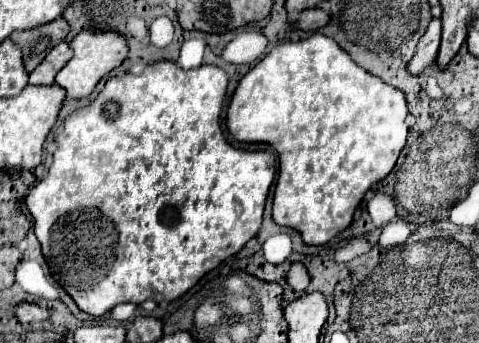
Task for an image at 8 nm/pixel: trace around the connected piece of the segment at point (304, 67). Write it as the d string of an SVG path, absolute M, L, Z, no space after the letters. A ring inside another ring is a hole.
M320 32L272 48L270 54L242 76L226 110L226 126L234 140L270 144L278 152L280 176L276 180L272 218L280 226L298 230L302 240L314 246L322 246L346 230L364 194L396 166L406 146L406 118L404 94L360 68L332 38Z

